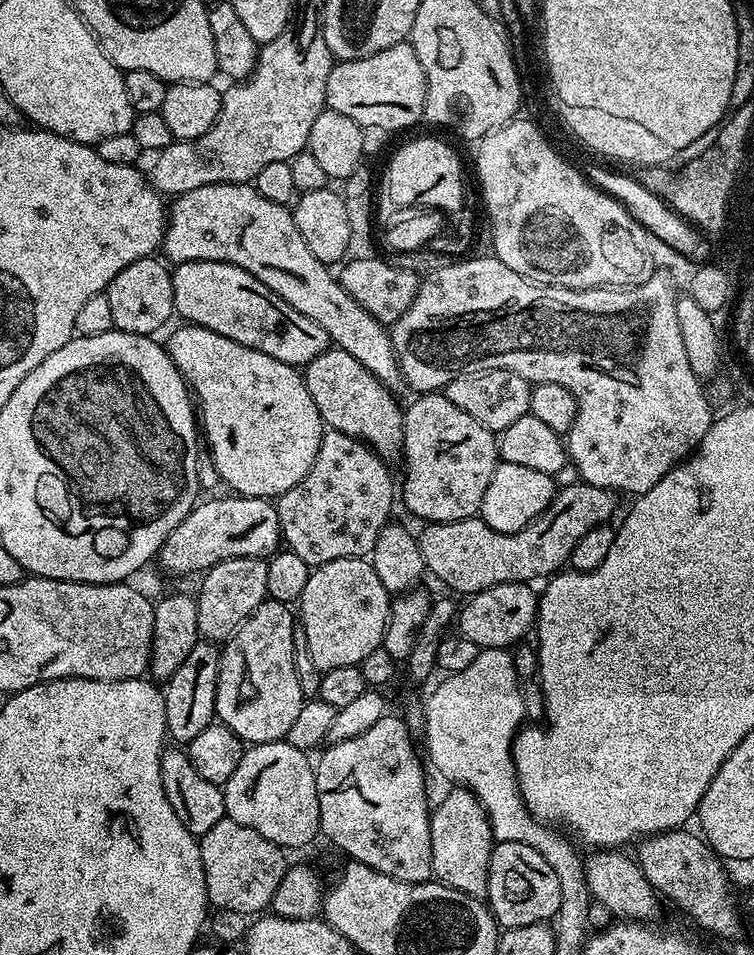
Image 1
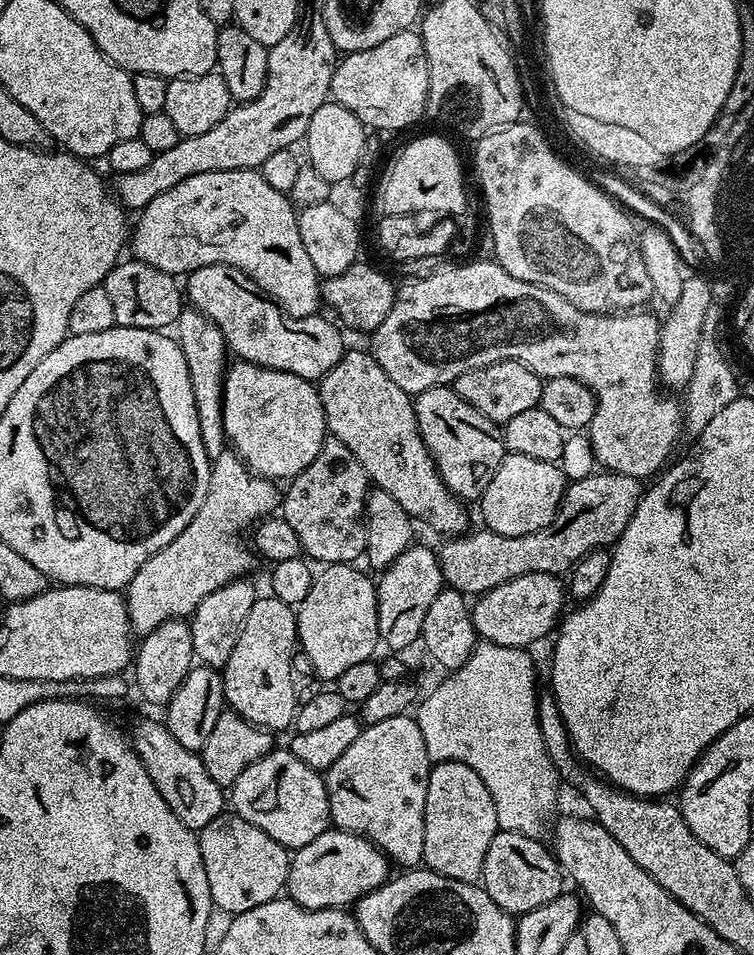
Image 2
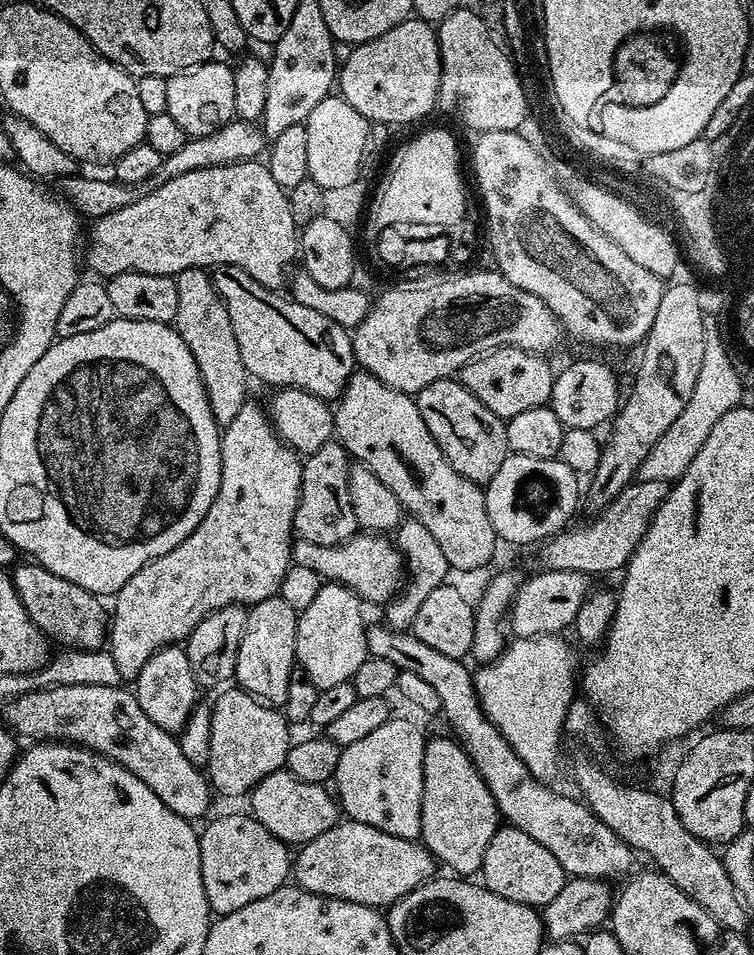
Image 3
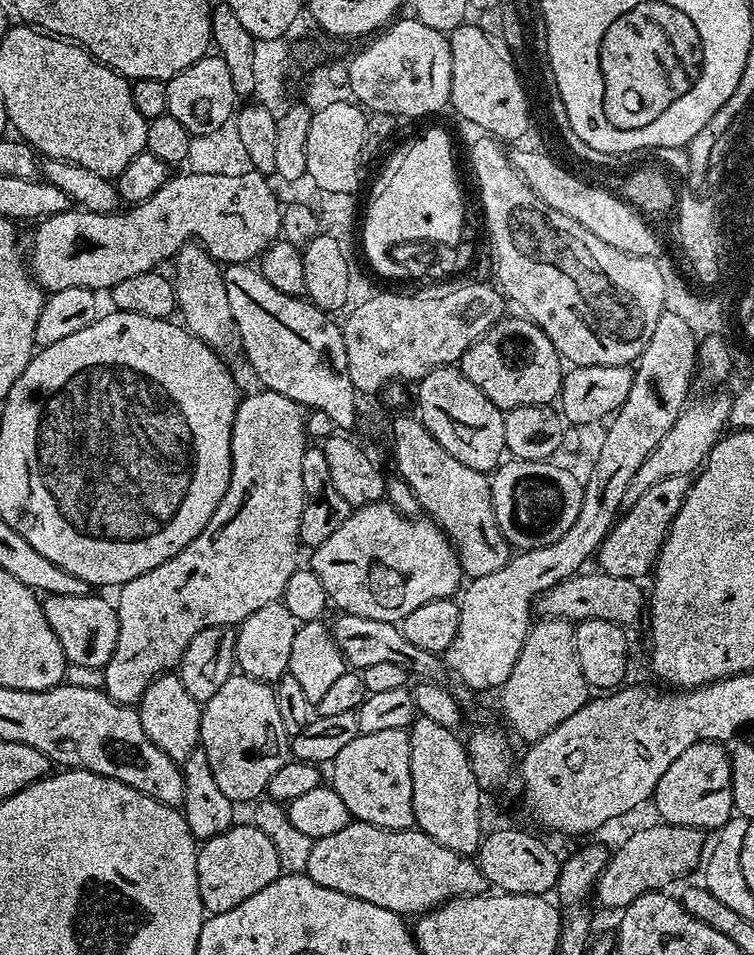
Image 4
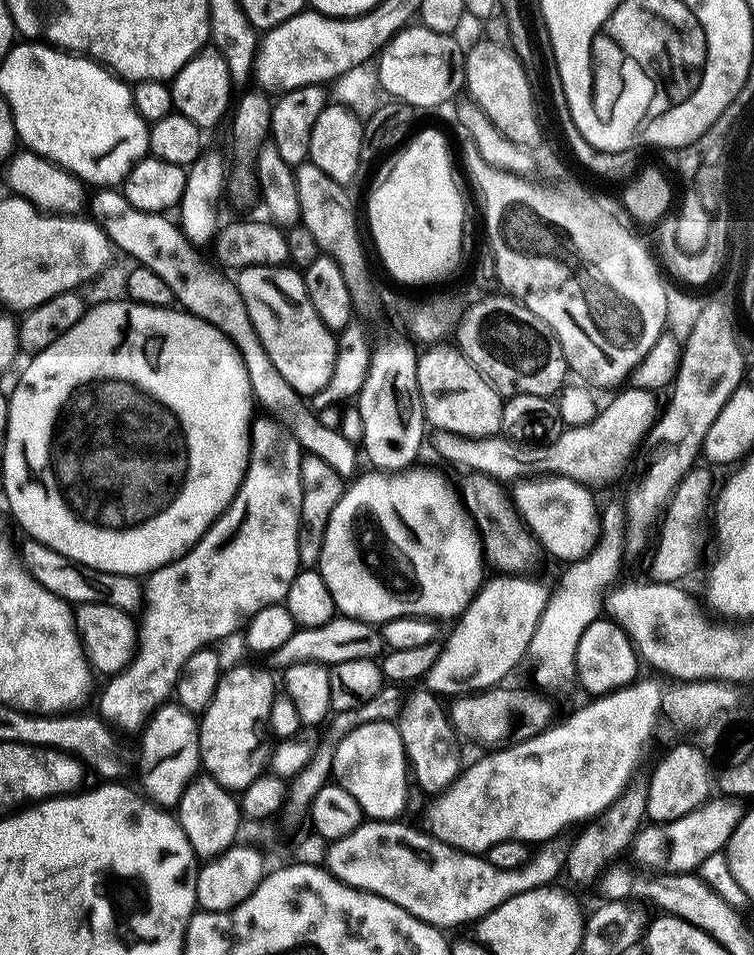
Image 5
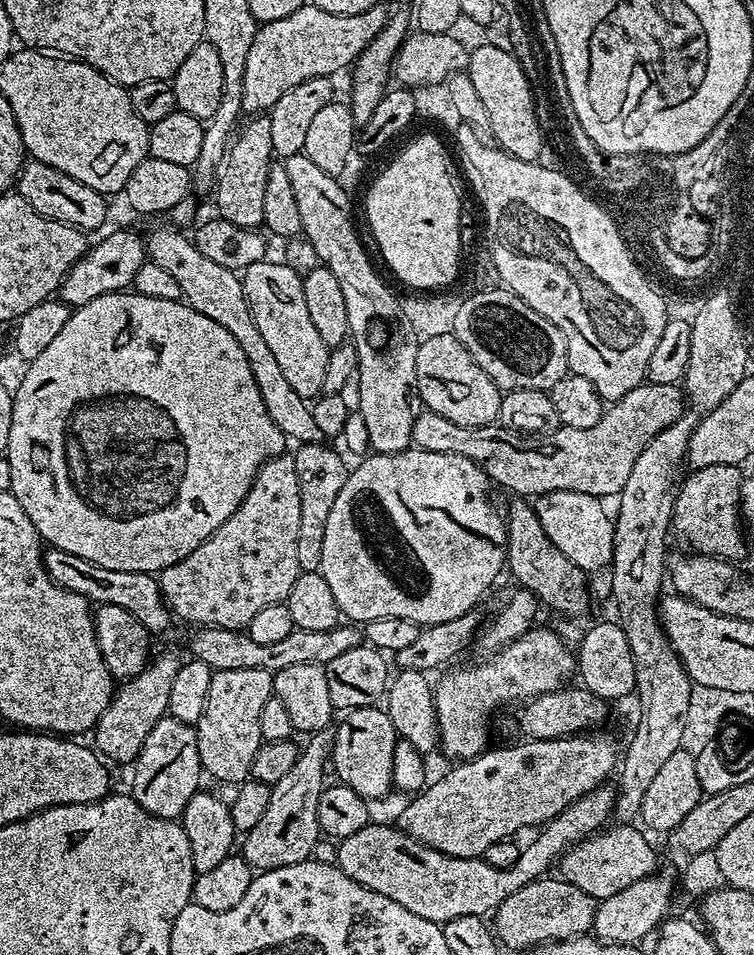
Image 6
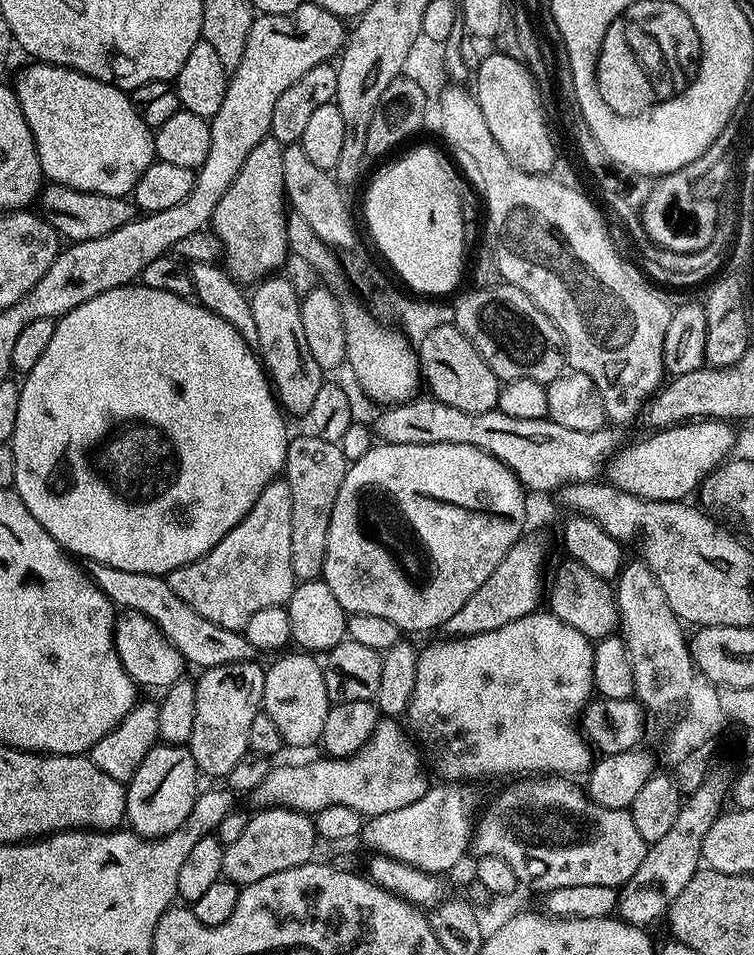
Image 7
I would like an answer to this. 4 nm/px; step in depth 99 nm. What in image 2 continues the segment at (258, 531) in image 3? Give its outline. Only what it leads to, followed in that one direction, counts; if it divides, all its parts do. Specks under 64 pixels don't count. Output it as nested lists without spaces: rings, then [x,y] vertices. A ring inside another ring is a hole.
[[[231,450],[219,454],[211,466],[210,486],[206,498],[202,498],[202,506],[198,506],[198,514],[190,518],[186,530],[174,542],[162,546],[162,550],[142,562],[127,586],[128,617],[133,633],[152,632],[162,622],[191,617],[206,594],[214,594],[214,590],[230,581],[247,577],[256,564],[253,549],[244,545],[244,531],[271,517],[275,508],[277,511],[281,493],[273,481],[252,473]]]

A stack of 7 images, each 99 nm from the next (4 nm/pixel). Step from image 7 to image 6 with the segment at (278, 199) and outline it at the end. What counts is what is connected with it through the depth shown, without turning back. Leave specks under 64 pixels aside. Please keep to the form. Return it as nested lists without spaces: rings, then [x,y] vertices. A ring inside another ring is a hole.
[[[260,114],[244,133],[233,139],[223,165],[215,177],[216,208],[219,219],[234,222],[234,226],[259,229],[264,223],[263,195],[266,189],[267,174],[274,163],[274,153],[270,142],[270,118]]]

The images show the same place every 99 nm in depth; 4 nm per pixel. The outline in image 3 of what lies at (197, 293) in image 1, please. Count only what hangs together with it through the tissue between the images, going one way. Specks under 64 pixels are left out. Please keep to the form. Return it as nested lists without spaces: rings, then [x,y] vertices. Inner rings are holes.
[[[218,264],[210,272],[213,286],[229,310],[239,353],[249,377],[280,388],[301,388],[318,398],[335,401],[352,377],[356,355],[349,329],[330,322],[279,291],[254,282],[246,270]]]

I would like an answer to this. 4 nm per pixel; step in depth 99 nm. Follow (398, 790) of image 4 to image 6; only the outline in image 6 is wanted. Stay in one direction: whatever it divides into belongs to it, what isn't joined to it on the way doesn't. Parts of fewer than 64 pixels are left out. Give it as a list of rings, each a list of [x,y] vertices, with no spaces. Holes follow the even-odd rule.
[[[383,707],[353,708],[341,723],[335,725],[337,738],[330,759],[331,767],[336,767],[335,779],[354,790],[363,800],[375,802],[388,791],[393,791],[392,771],[394,770],[394,754],[398,737],[390,722],[387,711]]]

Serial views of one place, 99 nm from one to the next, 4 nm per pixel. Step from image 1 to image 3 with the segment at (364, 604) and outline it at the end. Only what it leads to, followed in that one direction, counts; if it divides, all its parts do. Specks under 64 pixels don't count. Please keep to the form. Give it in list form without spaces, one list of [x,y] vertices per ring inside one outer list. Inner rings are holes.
[[[321,583],[314,602],[296,617],[296,663],[304,679],[314,687],[329,688],[338,682],[349,682],[354,670],[367,660],[366,623],[359,596],[345,584]]]

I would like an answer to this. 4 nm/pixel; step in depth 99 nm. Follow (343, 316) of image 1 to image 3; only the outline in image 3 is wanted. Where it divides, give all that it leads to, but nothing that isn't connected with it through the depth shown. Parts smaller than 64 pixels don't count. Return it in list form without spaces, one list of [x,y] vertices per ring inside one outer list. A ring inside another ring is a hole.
[[[259,159],[239,160],[236,164],[223,164],[220,168],[178,174],[178,178],[170,178],[150,194],[137,196],[130,206],[122,206],[122,210],[114,210],[114,214],[95,217],[93,224],[96,225],[86,232],[82,260],[88,263],[92,271],[89,273],[100,278],[111,278],[123,272],[162,274],[175,278],[191,268],[211,270],[218,264],[229,264],[246,270],[254,282],[280,290],[283,284],[285,287],[286,277],[298,256],[298,226],[294,222],[294,214],[290,214],[287,191],[274,182],[267,163]]]

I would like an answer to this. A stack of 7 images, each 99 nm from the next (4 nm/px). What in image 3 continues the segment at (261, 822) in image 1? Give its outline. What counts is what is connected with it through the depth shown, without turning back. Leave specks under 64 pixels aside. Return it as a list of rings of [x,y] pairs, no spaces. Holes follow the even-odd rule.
[[[287,770],[262,778],[262,782],[258,782],[258,786],[252,789],[251,800],[252,817],[262,822],[262,826],[266,826],[270,834],[289,846],[308,844],[318,838],[318,834],[326,834],[326,830],[333,828],[342,816],[337,797],[325,785],[302,782]]]

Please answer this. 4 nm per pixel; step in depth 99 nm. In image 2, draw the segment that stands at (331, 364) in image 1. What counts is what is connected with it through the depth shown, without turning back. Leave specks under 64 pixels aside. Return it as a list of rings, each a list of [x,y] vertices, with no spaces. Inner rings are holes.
[[[345,351],[344,357],[336,363],[326,375],[318,382],[324,417],[328,423],[328,432],[362,462],[362,470],[366,470],[369,481],[375,487],[386,490],[390,498],[395,498],[398,506],[406,510],[406,514],[413,521],[429,524],[436,532],[441,532],[441,537],[455,538],[469,531],[468,512],[465,501],[455,496],[442,482],[440,471],[436,468],[434,458],[426,446],[426,442],[420,437],[420,431],[416,425],[416,406],[413,397],[390,382],[386,370],[378,366],[378,362],[372,357],[371,351],[352,352]]]

